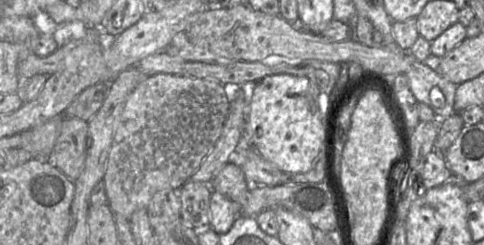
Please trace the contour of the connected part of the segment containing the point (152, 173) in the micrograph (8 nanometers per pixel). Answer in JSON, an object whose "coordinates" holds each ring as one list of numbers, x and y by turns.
{"coordinates":[[168,73,148,75,144,81,137,85,127,97,118,124,115,128,112,146,108,156,107,169,103,178,108,205,114,215,120,215,130,220,134,212,147,208,150,200,157,192,165,189,180,189,190,180,191,176,199,169,202,162,219,139,230,111,233,95,235,95,235,92,239,91,240,87,241,86,238,85,222,84,214,79,195,78]]}

